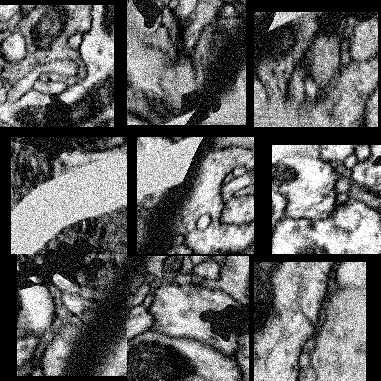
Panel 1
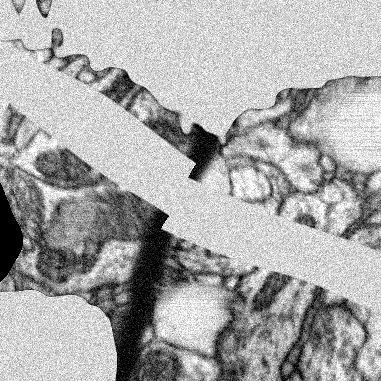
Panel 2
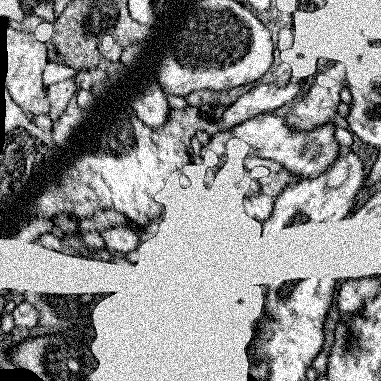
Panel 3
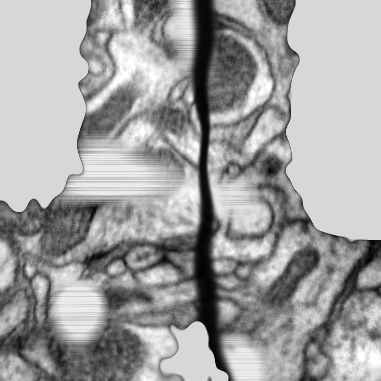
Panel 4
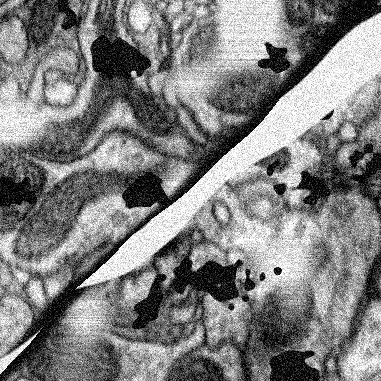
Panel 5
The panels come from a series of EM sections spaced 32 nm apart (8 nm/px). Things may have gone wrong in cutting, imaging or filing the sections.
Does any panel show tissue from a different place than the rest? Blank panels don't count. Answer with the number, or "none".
none

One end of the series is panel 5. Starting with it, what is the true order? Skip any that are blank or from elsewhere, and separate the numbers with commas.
5, 1, 4, 2, 3

